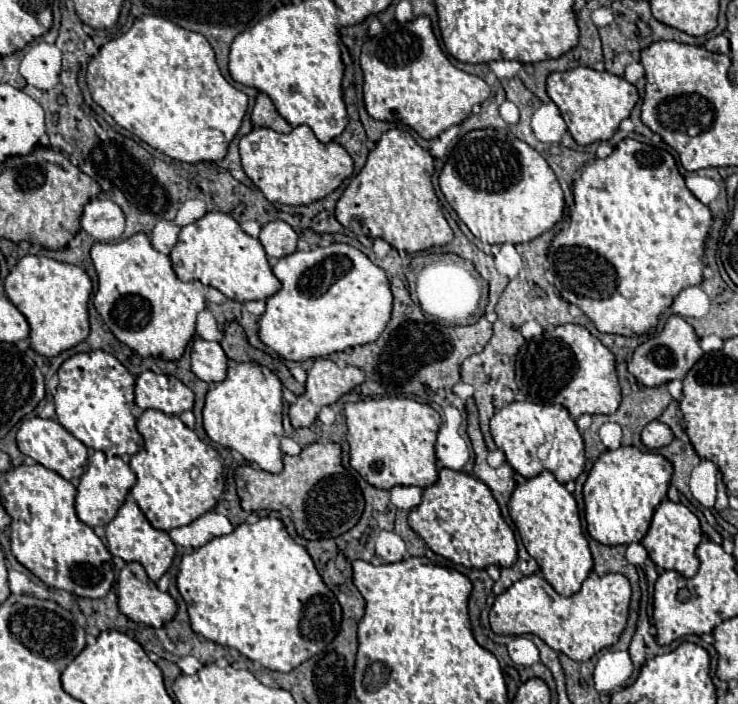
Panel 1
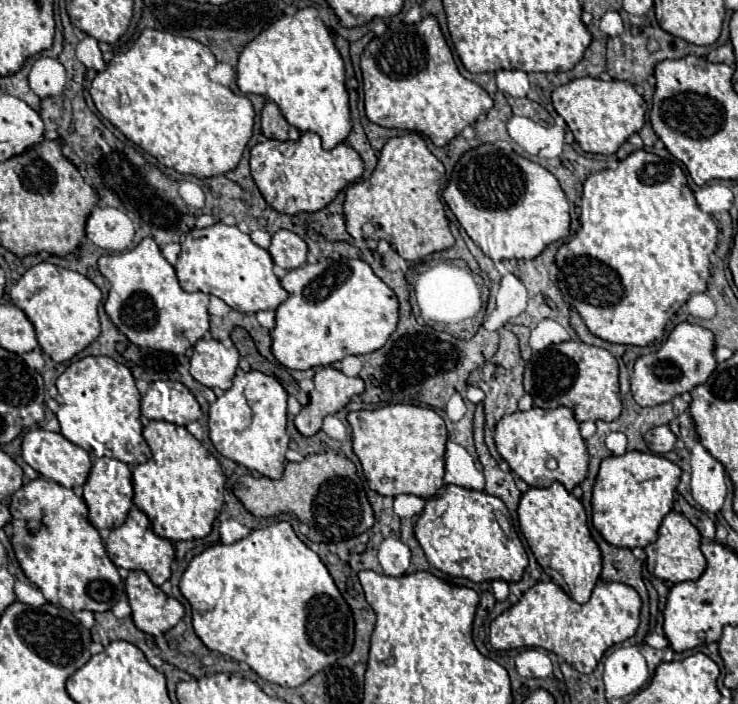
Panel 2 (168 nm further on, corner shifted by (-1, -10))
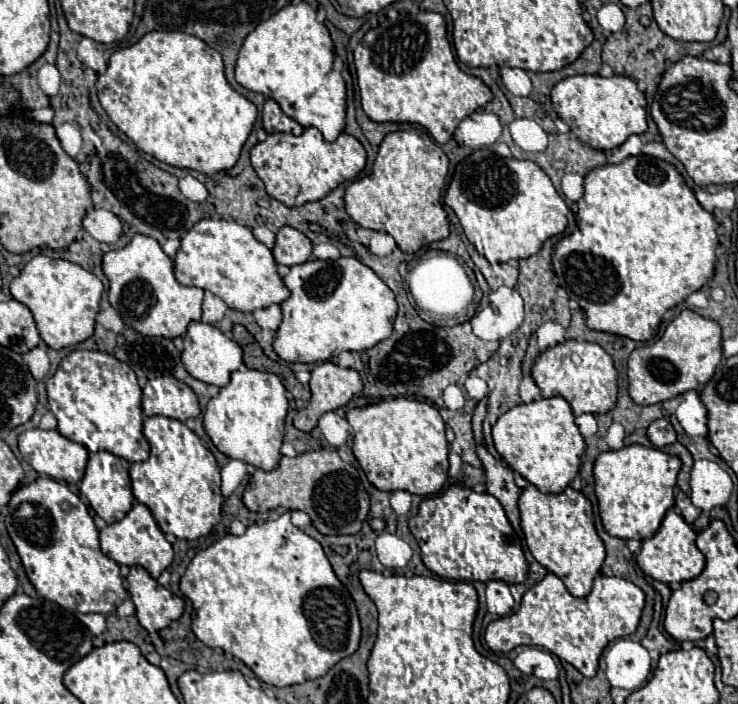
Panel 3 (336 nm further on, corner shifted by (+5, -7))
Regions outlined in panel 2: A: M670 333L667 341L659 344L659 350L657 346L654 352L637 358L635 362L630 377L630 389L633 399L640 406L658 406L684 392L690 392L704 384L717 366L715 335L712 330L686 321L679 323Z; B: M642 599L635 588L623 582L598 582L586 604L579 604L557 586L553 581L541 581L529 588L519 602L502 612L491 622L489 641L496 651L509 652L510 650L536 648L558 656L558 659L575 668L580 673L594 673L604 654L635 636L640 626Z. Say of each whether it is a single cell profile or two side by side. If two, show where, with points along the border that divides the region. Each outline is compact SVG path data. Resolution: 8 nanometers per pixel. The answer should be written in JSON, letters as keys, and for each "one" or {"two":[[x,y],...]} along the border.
{"A":"one","B":"one"}

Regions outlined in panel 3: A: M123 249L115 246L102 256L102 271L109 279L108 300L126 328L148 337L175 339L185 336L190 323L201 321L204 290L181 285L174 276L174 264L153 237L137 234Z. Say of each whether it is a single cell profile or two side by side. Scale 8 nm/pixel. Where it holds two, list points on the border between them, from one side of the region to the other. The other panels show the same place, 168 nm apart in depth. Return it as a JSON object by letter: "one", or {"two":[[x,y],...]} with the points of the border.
{"A":"one"}

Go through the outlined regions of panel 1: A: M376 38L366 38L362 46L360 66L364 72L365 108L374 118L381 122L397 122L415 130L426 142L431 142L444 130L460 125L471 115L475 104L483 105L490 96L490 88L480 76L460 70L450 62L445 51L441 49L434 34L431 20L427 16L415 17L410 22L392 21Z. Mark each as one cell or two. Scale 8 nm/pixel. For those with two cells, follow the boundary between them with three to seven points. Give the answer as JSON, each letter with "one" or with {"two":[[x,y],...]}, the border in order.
{"A":"one"}

